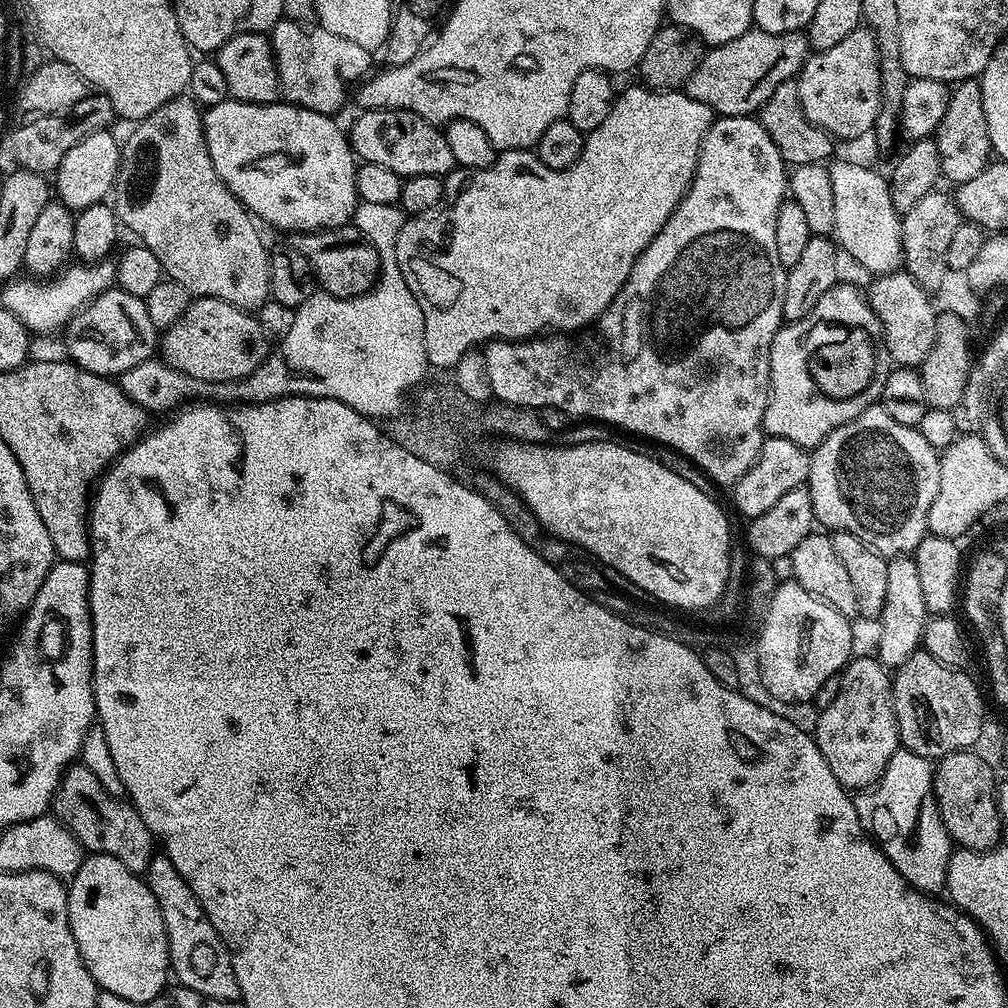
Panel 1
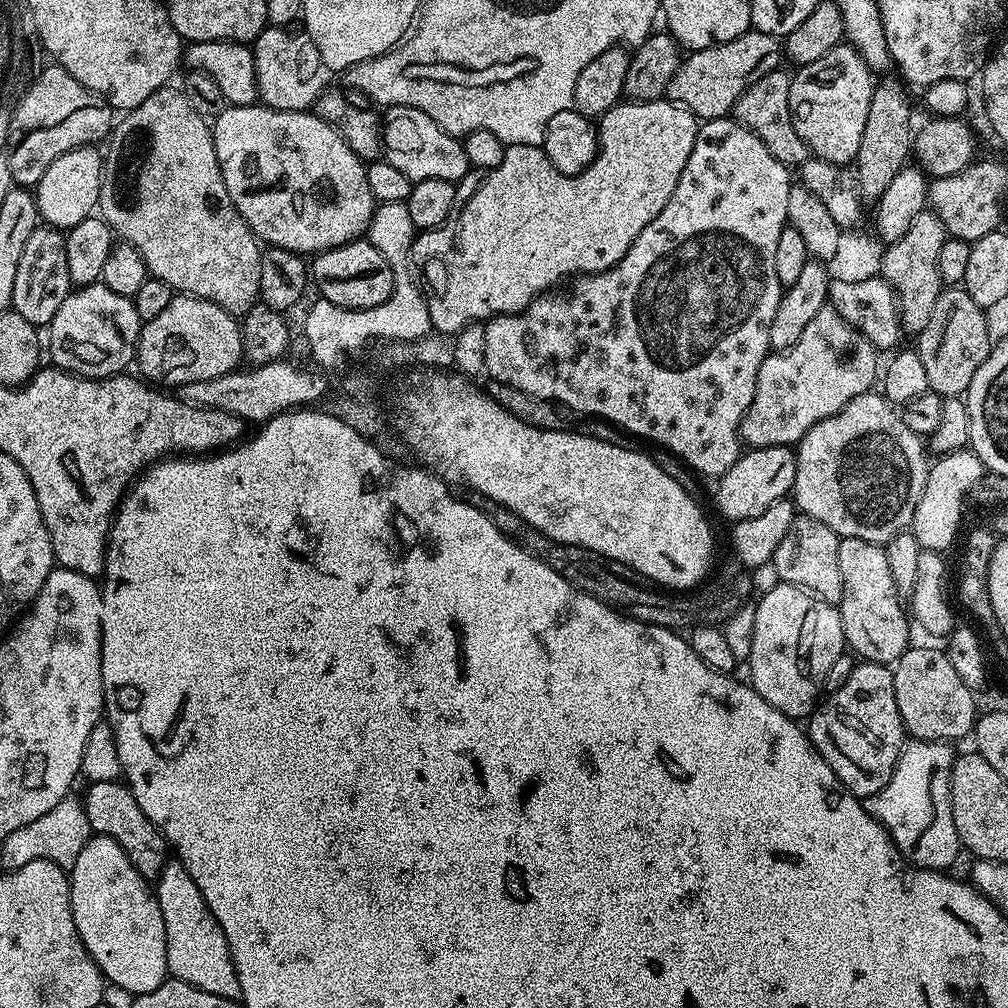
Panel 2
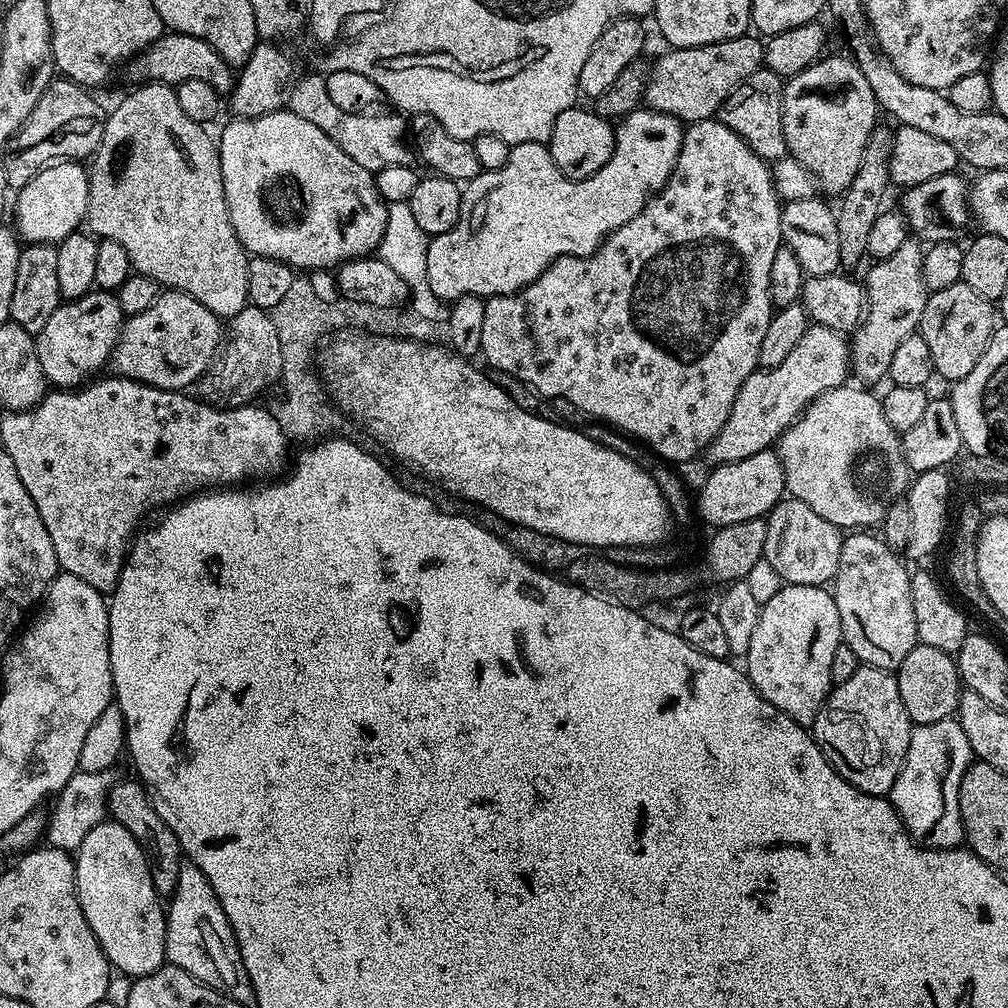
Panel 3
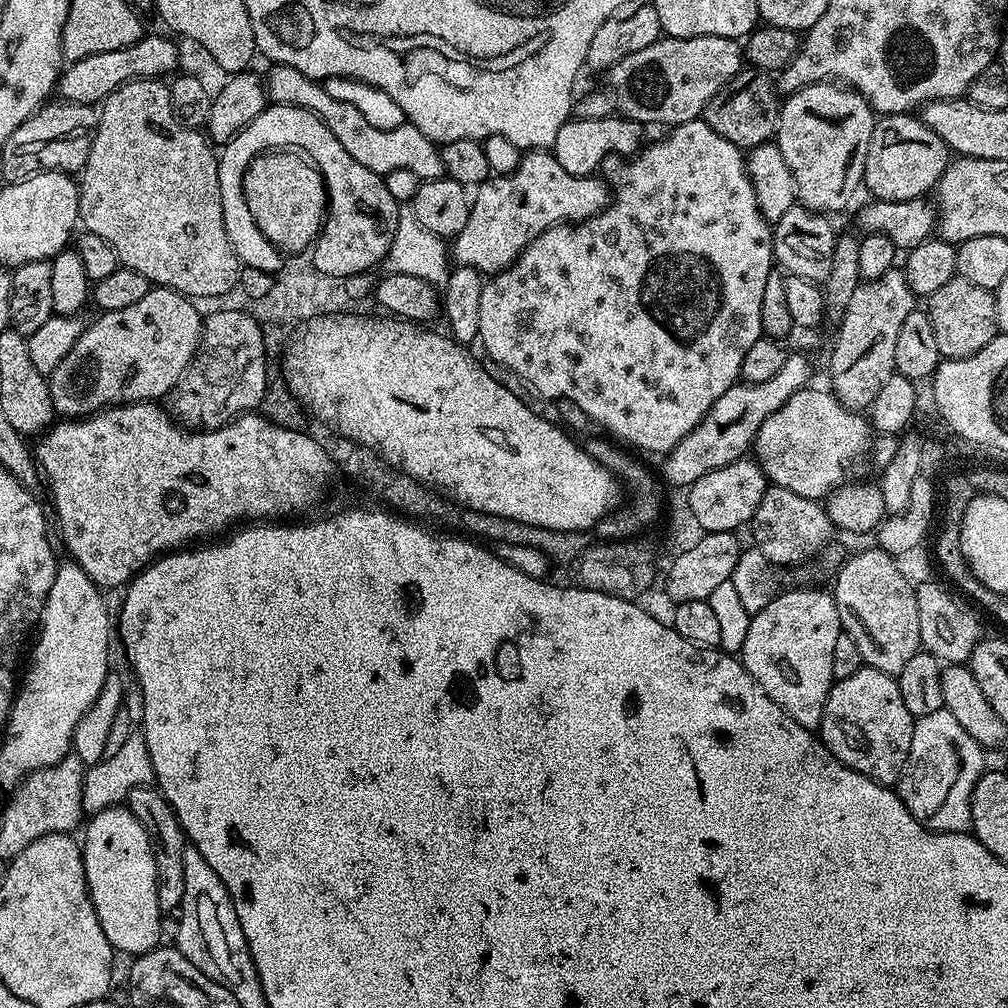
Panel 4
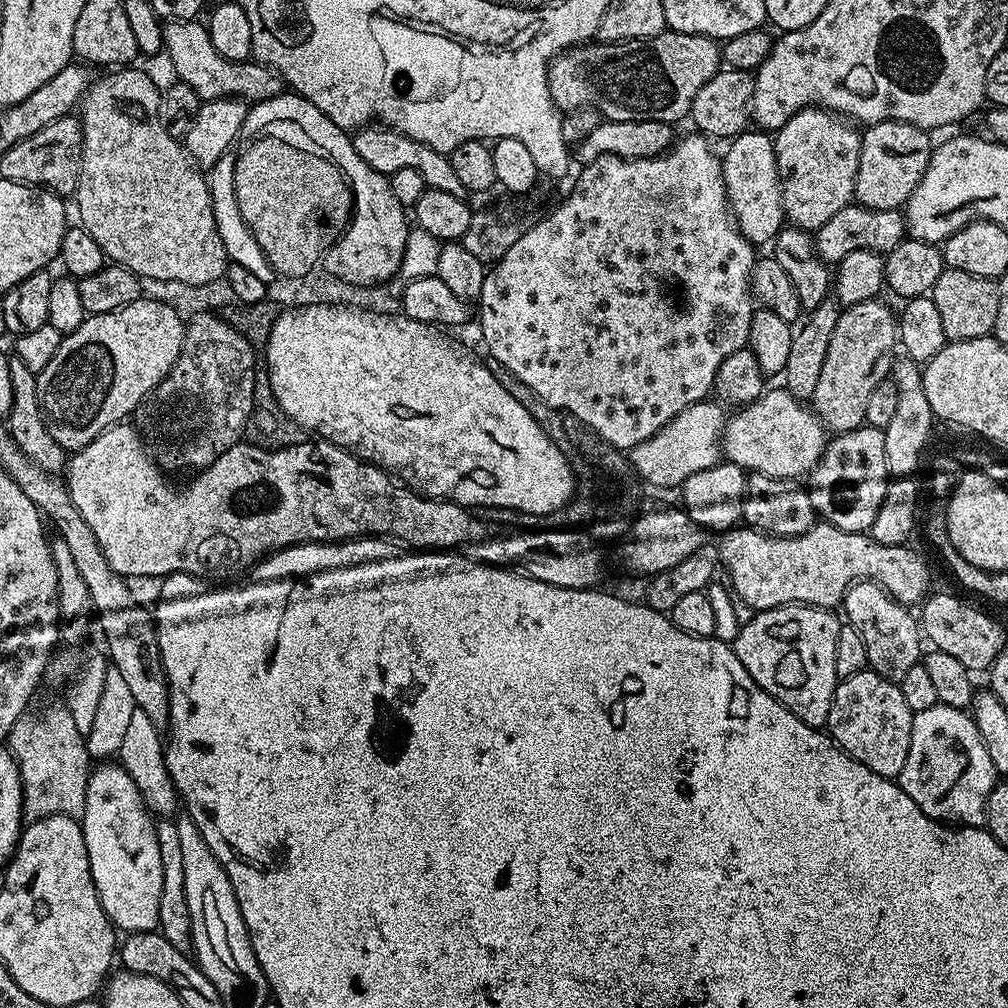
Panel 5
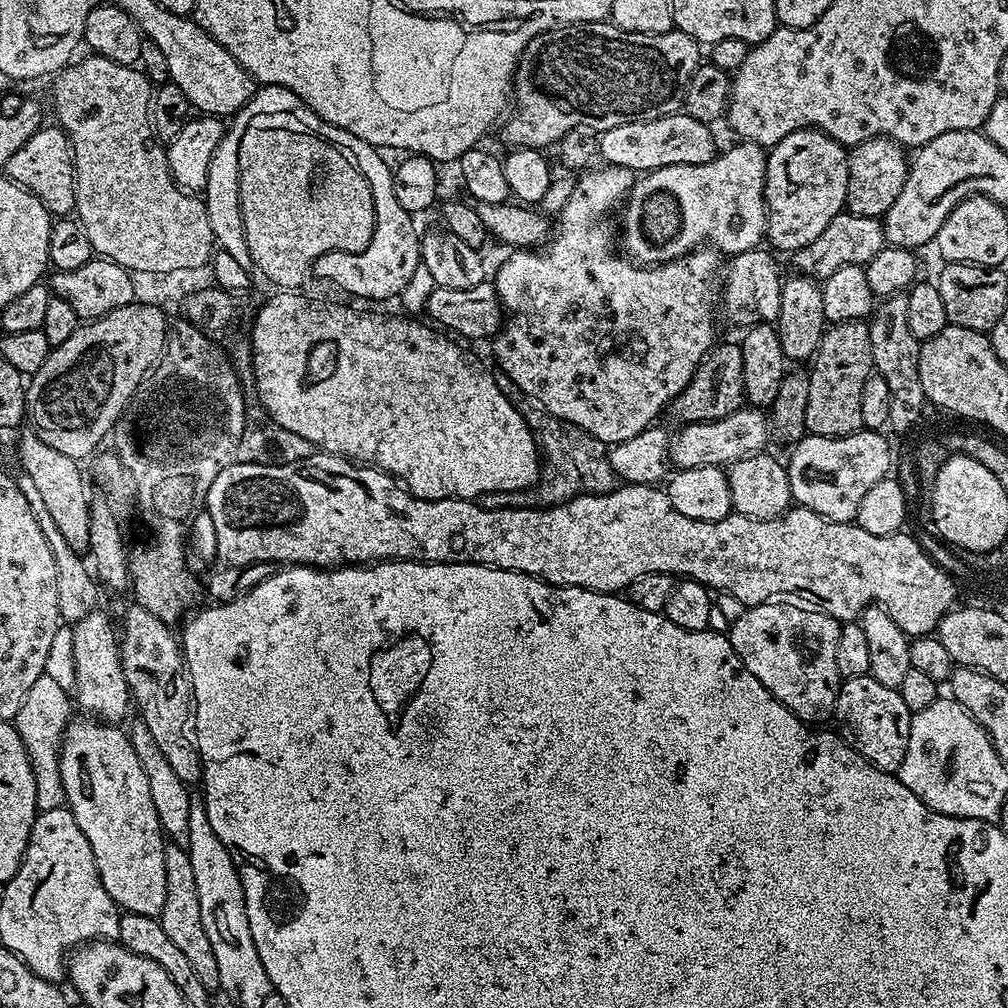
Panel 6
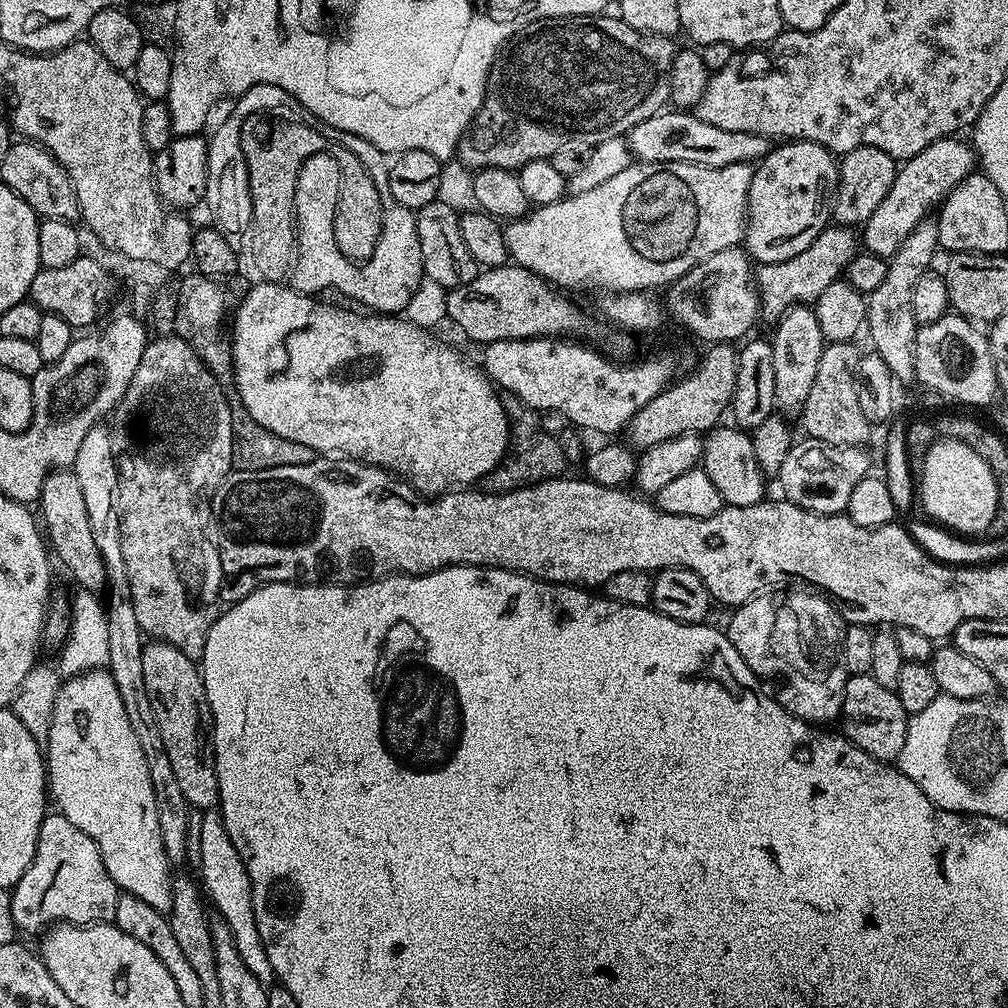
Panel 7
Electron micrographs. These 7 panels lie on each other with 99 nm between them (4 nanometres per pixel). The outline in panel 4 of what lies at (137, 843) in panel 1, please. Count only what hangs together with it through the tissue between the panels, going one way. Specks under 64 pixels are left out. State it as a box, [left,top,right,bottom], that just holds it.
[126,784,189,909]

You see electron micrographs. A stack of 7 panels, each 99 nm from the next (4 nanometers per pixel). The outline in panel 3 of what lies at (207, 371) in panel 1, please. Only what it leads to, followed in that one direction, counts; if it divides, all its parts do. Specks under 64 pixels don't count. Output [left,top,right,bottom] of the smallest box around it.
[110,290,222,389]

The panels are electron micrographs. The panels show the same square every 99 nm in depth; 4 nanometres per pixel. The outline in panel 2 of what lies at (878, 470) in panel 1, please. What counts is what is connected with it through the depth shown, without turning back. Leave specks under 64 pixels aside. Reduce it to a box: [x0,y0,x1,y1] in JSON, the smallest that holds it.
[790,391,929,546]

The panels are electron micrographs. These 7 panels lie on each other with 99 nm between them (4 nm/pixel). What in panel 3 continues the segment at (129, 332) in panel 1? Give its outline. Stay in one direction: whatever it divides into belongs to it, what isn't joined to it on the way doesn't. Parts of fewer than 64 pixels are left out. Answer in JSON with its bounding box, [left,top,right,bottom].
[35,290,125,390]

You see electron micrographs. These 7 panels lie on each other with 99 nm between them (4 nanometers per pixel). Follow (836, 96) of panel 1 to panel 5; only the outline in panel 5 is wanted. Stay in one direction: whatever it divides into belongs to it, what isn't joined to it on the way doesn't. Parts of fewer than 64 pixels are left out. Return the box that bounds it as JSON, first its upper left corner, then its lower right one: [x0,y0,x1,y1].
[775,106,861,230]

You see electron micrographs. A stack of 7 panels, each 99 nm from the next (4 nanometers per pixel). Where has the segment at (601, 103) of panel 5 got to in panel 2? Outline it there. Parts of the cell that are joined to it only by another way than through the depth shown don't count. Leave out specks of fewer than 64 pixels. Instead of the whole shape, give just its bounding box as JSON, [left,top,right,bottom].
[666,30,782,121]

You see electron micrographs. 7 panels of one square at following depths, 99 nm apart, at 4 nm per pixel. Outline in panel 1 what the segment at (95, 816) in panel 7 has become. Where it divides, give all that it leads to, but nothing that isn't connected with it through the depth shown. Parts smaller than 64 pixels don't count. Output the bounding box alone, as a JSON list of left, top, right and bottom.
[67,852,170,1006]

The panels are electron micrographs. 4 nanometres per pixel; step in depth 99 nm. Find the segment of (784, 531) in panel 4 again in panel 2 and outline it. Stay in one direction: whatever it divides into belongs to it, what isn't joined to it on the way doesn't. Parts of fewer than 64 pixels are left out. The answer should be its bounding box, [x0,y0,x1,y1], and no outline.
[771,514,842,605]

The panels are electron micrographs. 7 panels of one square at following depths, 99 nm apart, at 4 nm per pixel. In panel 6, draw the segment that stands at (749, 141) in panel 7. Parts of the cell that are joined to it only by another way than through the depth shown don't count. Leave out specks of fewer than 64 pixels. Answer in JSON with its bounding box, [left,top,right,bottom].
[598,110,718,174]

